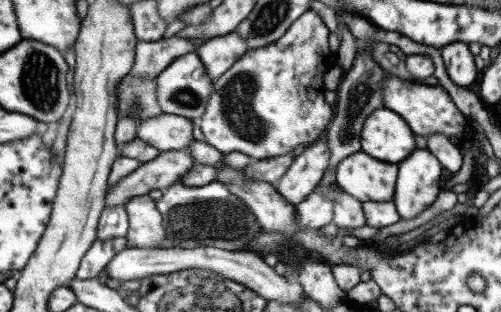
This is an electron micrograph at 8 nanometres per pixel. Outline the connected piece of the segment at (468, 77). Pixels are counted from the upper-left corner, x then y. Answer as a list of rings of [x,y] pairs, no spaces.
[[[449,43],[441,48],[441,57],[446,74],[455,85],[471,88],[478,81],[480,73],[475,69],[474,56],[469,52],[467,44]]]

